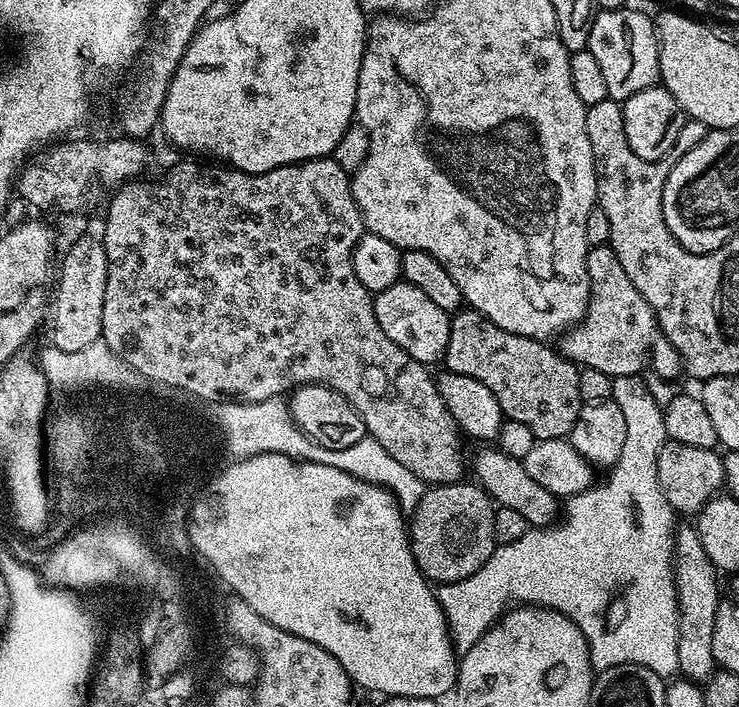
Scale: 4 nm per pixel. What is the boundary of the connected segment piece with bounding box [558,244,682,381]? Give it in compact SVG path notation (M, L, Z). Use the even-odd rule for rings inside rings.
M608 244L588 249L588 281L588 309L579 324L559 337L560 355L577 366L600 370L611 378L653 372L675 381L676 375L682 372L678 350L674 350L666 334L662 334L654 310L650 310L646 298L638 294L638 286L630 282L626 270L622 270L622 262L618 262Z

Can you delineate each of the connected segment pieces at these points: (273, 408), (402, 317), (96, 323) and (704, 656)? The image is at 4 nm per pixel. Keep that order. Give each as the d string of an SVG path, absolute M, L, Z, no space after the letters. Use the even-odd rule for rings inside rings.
M273 398L262 402L250 402L241 404L239 400L220 402L215 405L216 424L224 435L224 444L233 452L233 457L243 458L257 456L258 454L284 454L295 460L309 460L319 464L329 464L338 470L346 470L354 478L364 480L368 484L376 484L379 488L387 488L396 497L401 509L411 514L416 509L422 494L426 491L426 485L402 462L390 458L390 453L374 439L365 434L361 440L354 442L354 446L346 446L346 450L330 450L322 446L304 433L294 422L292 412L288 408L288 400Z
M403 282L389 286L387 290L375 293L372 305L374 318L378 318L378 326L382 326L386 338L402 346L410 358L425 366L439 365L443 361L450 342L452 316L443 312L424 291L418 290L418 286Z
M99 235L80 236L68 248L64 261L58 264L54 299L50 304L52 338L50 344L62 351L85 349L90 342L101 339L102 302L106 302L106 250Z
M681 523L672 547L672 569L676 575L678 598L678 666L679 675L693 682L707 682L718 665L714 658L714 622L718 619L718 606L722 603L720 580L710 554L702 550L691 523Z

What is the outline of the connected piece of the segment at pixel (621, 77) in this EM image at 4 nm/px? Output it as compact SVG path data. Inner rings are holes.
M631 6L609 12L597 11L586 51L594 54L606 77L609 100L623 102L638 94L638 90L657 87L660 79L660 40L651 15L648 17L644 12L635 12Z

